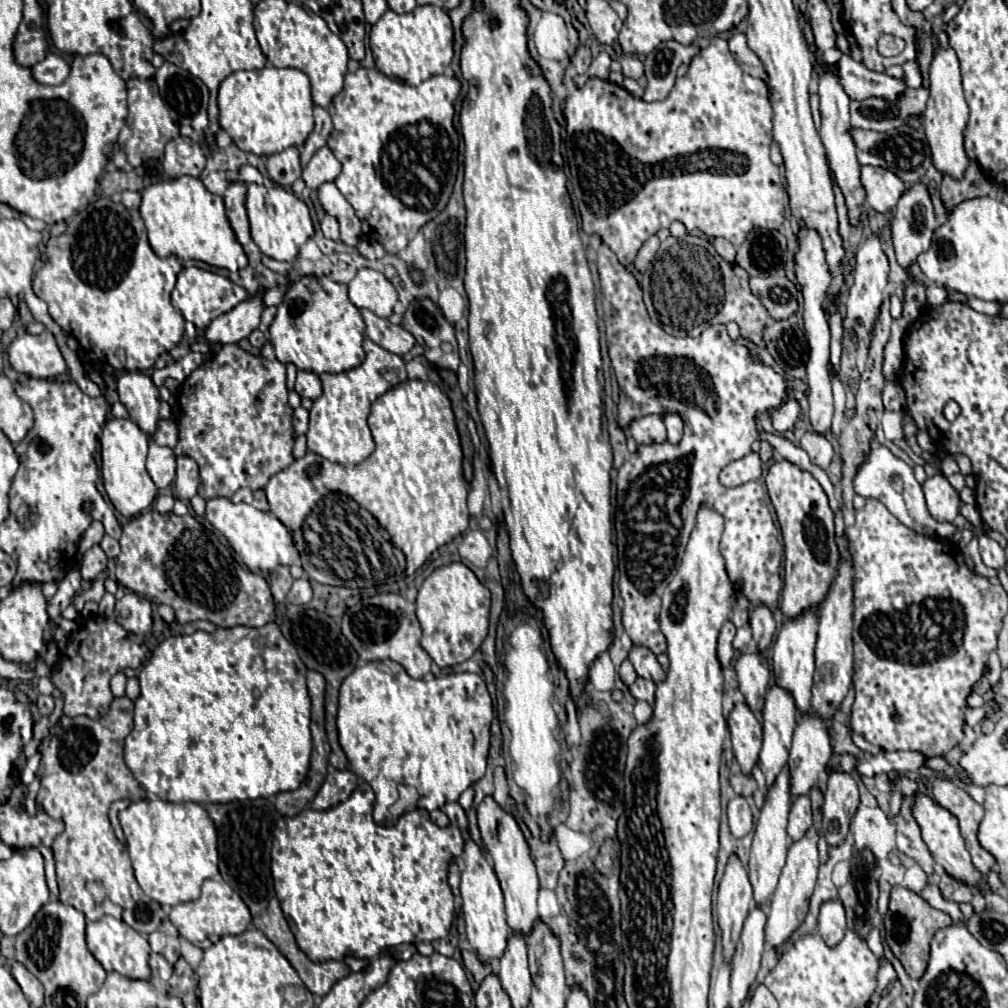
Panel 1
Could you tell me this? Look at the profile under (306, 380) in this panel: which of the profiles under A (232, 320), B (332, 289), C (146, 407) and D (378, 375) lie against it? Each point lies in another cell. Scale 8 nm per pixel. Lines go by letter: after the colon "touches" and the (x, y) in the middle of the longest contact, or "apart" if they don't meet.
A: apart
B: touches (308, 370)
C: apart
D: touches (321, 388)

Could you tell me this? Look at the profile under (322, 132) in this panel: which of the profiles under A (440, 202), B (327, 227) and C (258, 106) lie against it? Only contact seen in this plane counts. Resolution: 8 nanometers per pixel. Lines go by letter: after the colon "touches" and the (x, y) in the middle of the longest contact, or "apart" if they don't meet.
A: touches (331, 124)
B: apart
C: touches (312, 128)

